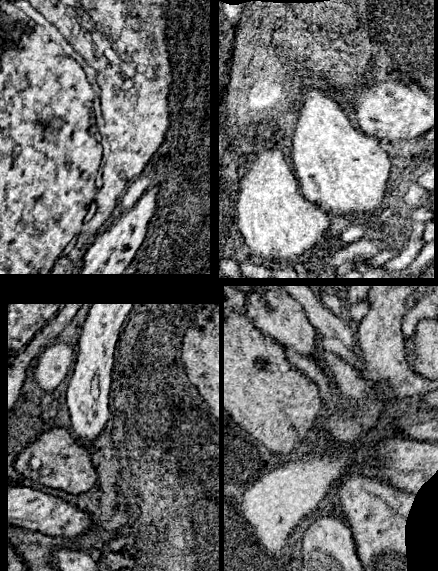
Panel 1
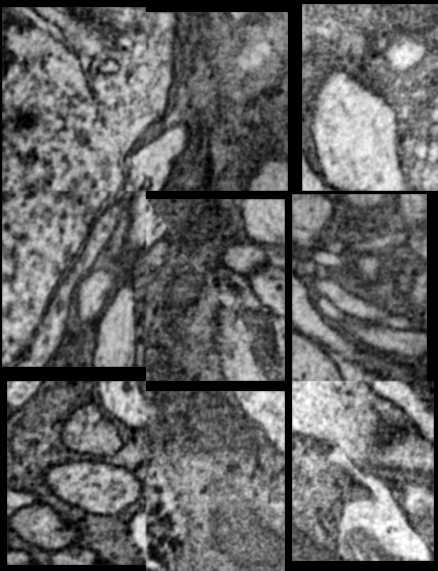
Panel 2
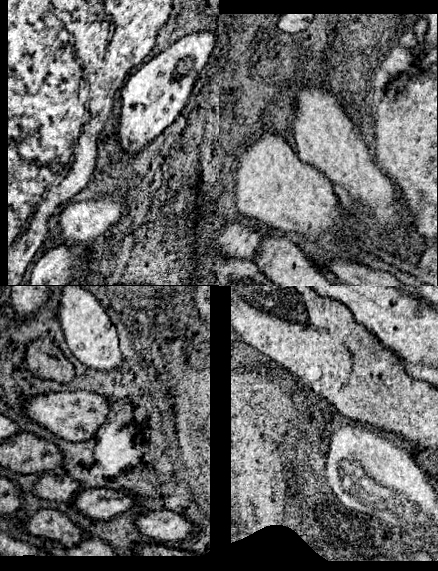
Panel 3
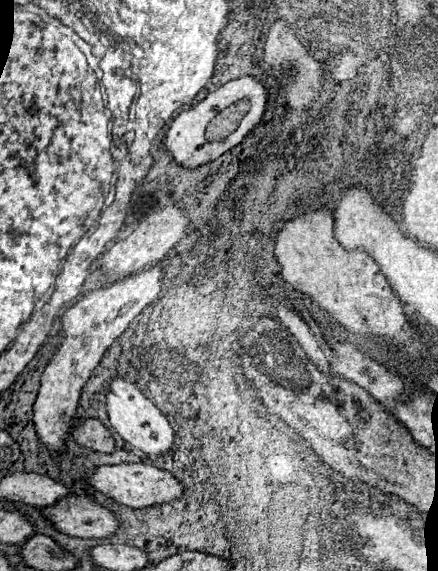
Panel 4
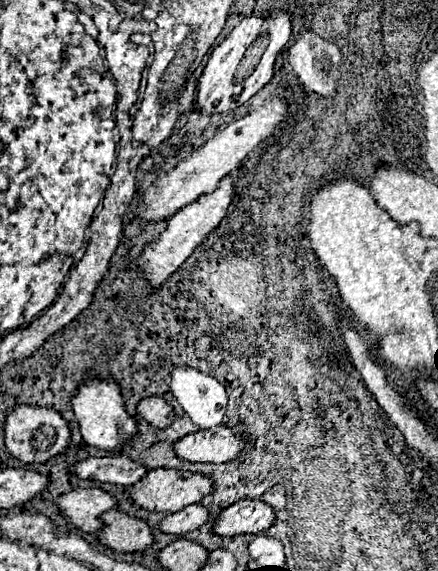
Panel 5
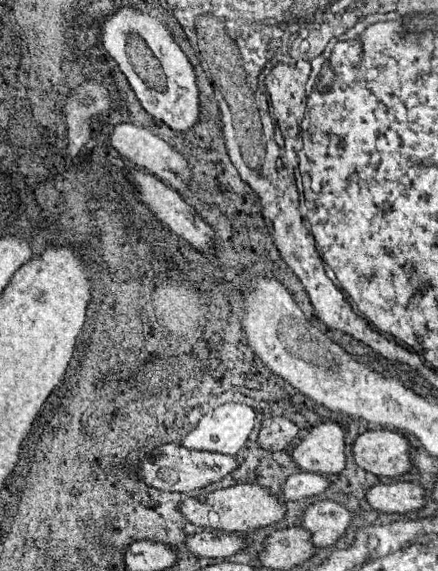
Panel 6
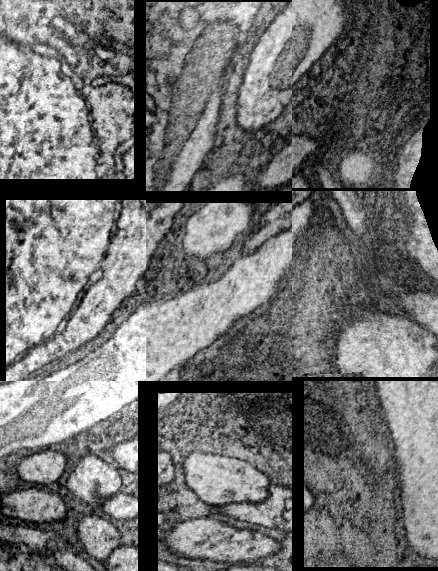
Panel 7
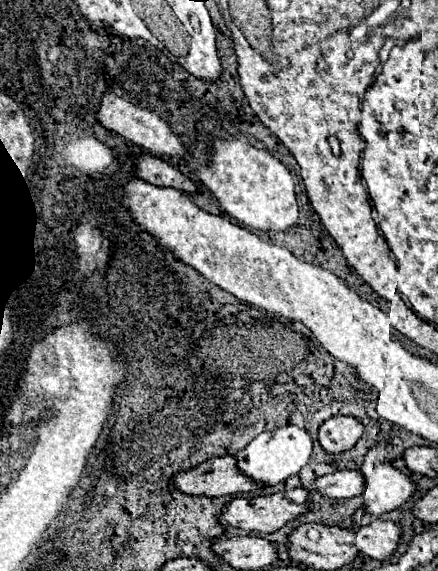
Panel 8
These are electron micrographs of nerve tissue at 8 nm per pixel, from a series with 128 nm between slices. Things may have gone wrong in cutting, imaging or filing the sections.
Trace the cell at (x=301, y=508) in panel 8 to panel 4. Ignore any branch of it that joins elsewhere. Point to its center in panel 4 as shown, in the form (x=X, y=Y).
(x=76, y=516)

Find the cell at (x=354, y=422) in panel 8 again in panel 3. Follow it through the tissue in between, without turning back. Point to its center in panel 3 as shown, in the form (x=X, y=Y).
(x=44, y=361)

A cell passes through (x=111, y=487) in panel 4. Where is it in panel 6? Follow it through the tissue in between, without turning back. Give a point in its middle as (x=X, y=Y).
(x=172, y=468)

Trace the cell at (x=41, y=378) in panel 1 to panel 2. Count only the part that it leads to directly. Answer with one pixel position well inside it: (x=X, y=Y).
(x=92, y=293)

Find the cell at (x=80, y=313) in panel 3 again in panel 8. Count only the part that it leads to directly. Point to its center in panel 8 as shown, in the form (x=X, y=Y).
(x=272, y=456)

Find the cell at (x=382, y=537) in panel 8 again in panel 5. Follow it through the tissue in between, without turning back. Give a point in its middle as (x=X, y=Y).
(x=82, y=507)

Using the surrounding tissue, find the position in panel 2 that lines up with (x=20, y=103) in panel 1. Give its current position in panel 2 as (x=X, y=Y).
(x=30, y=112)

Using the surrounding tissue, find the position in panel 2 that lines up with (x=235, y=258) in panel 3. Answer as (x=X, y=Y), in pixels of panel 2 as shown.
(x=251, y=290)

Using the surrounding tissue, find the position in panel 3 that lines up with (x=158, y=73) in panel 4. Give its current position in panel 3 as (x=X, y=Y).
(x=136, y=6)

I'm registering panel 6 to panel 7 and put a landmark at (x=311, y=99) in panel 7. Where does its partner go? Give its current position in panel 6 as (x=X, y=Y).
(x=98, y=74)

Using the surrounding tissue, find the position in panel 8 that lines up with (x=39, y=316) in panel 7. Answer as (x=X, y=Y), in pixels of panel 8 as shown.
(x=430, y=301)

